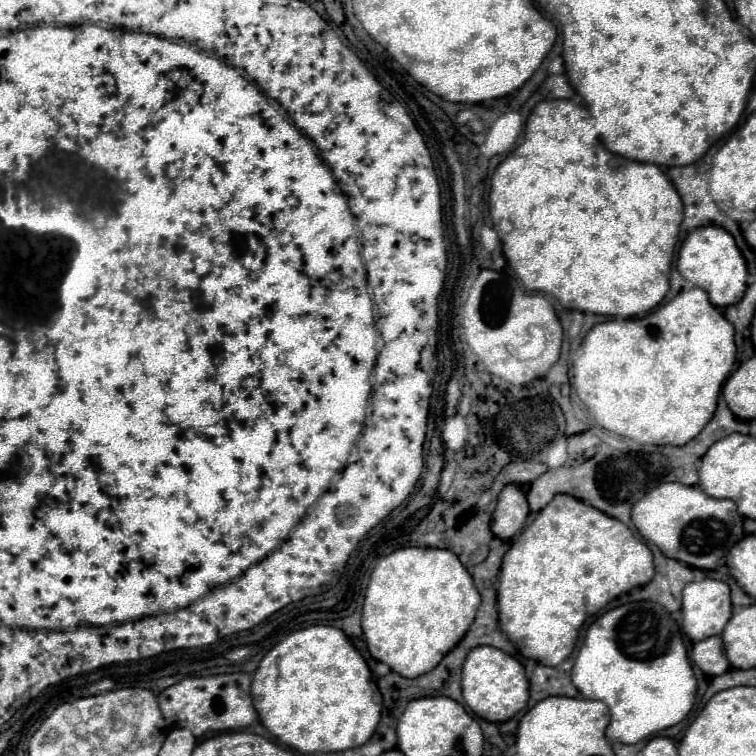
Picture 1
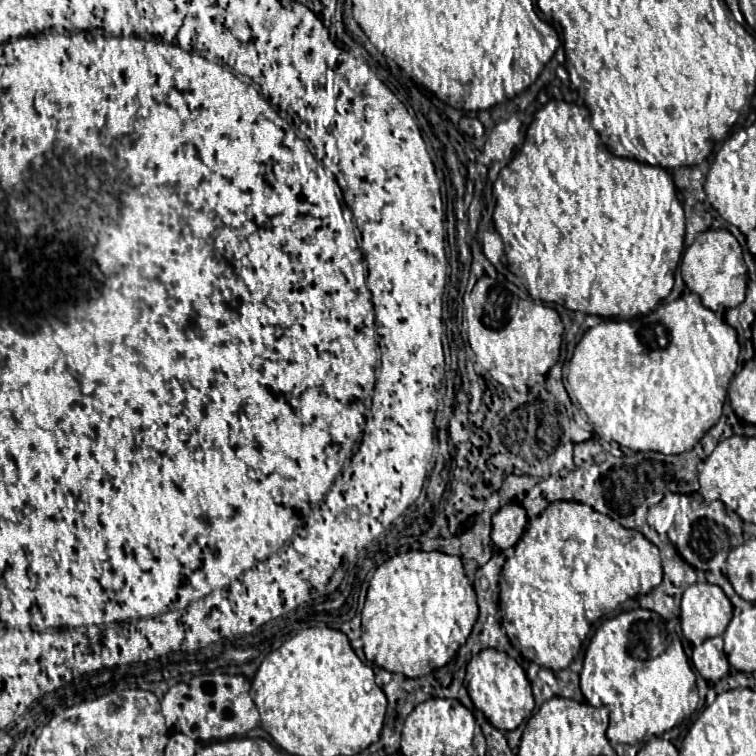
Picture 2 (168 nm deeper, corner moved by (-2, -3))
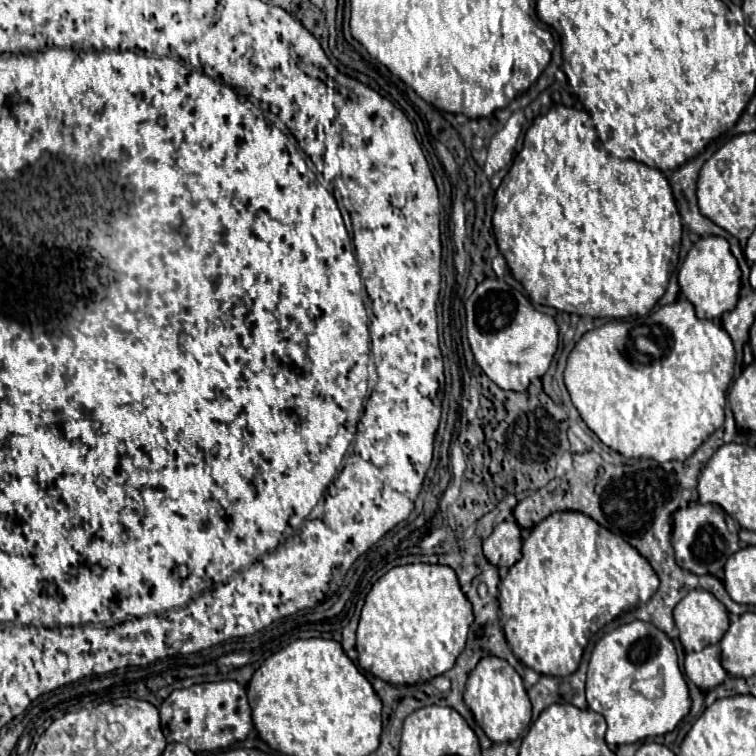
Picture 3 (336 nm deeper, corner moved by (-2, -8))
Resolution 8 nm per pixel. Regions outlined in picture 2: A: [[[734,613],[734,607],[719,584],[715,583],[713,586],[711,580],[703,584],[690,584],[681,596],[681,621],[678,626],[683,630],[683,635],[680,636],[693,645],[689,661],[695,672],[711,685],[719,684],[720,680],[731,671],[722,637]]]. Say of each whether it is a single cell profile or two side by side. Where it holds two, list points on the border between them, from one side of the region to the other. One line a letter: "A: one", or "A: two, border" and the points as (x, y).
A: two, border (721, 637), (718, 635), (709, 637), (693, 646)

